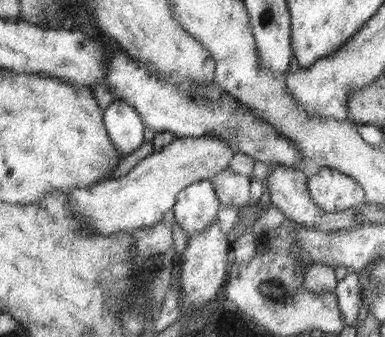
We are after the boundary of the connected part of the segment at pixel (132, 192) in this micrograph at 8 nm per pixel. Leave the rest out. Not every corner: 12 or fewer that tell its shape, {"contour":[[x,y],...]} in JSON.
{"contour":[[216,135],[177,137],[126,175],[67,195],[100,235],[162,222],[232,165]]}

